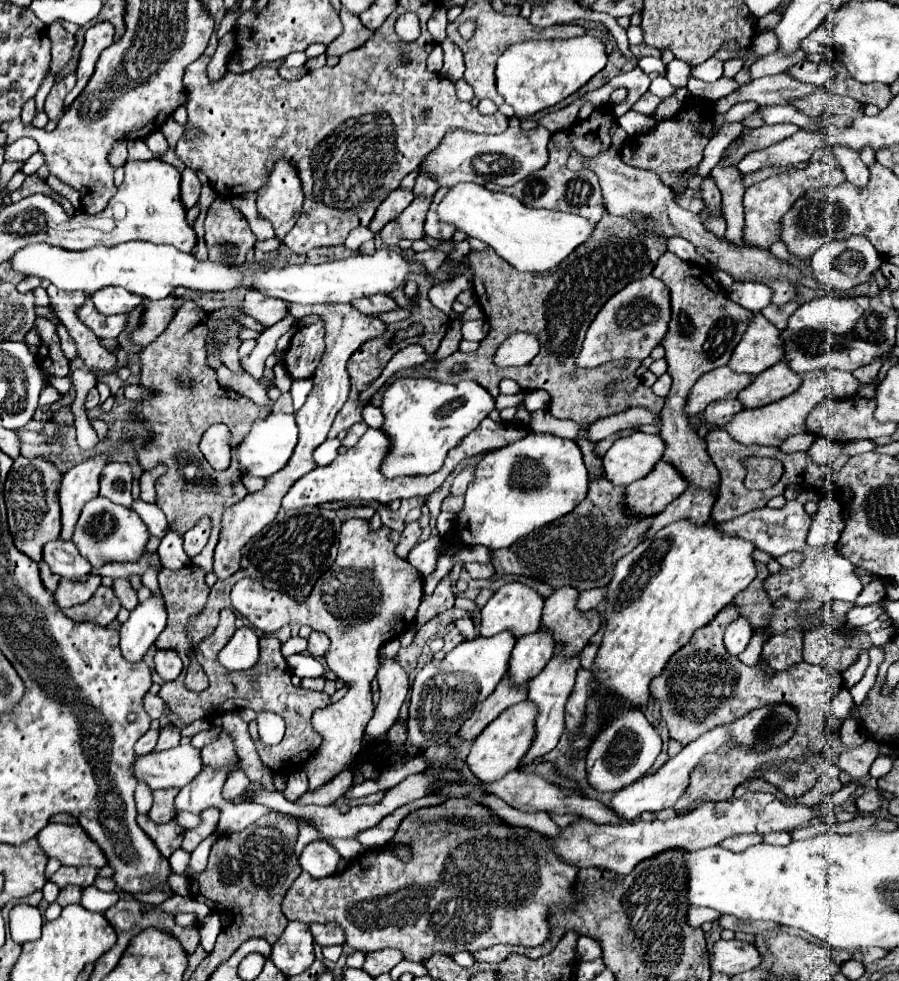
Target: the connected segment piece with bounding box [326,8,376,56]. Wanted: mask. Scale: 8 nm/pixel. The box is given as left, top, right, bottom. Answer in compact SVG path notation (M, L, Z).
M342 8L339 16L342 18L342 24L344 24L344 32L338 36L338 40L334 40L328 46L328 50L326 50L328 56L342 56L348 50L356 50L368 38L372 38L376 34L376 30L364 28L364 24L360 22L360 18L358 16L352 16L350 12L344 12L344 8Z

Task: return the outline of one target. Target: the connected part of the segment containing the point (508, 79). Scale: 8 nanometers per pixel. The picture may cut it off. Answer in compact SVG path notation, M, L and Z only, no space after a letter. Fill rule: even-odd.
M580 36L568 40L536 40L512 44L500 58L496 66L496 86L498 94L504 96L518 118L530 118L536 112L550 108L578 88L582 88L592 76L596 76L606 66L606 50L600 38Z

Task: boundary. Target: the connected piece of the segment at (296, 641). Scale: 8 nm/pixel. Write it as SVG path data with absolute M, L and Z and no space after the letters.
M296 636L296 638L290 638L288 642L282 644L282 654L284 654L284 656L290 656L290 654L302 654L302 652L306 652L306 646L308 646L308 640Z

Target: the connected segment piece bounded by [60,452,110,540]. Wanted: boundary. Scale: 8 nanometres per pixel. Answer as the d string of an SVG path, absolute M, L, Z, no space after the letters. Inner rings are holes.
M100 452L96 456L78 462L74 468L70 468L64 474L60 486L60 508L62 508L60 538L62 540L70 540L72 528L76 526L82 506L98 496L98 480L108 462L110 462L110 454Z

